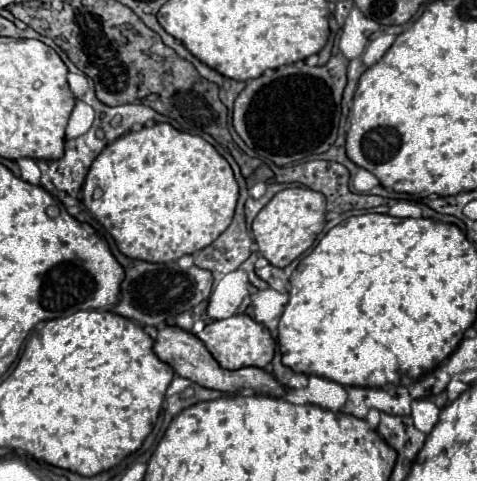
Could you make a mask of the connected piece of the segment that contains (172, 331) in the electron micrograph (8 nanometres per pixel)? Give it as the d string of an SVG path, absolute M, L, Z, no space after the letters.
M165 326L163 330L159 330L159 336L155 338L155 354L173 366L173 370L199 384L199 386L205 386L205 388L213 388L213 390L219 390L219 392L239 392L241 388L253 388L257 392L263 392L263 394L269 394L269 396L277 396L277 398L283 398L287 394L287 388L269 372L265 372L263 368L255 368L255 366L245 366L245 368L239 368L239 370L227 370L227 368L221 368L217 364L217 360L209 354L209 350L205 348L205 344L191 332L185 332L177 326Z

